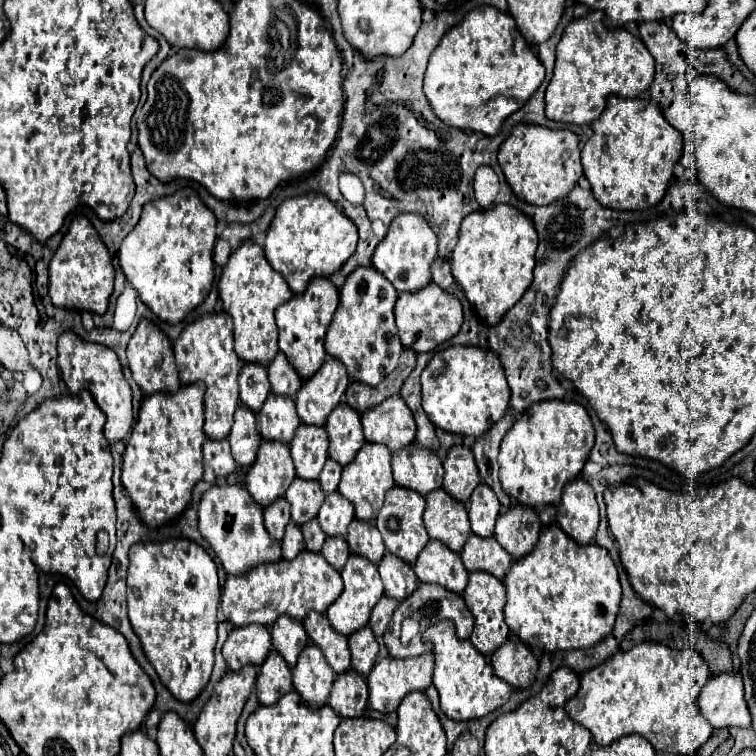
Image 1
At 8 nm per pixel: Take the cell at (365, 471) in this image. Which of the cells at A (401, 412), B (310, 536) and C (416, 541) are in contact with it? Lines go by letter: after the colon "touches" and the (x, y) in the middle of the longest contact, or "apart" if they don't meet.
A: touches (379, 443)
B: apart
C: touches (383, 502)

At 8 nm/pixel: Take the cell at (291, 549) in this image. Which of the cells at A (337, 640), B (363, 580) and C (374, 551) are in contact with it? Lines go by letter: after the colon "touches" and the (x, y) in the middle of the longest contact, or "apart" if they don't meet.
A: apart
B: apart
C: apart

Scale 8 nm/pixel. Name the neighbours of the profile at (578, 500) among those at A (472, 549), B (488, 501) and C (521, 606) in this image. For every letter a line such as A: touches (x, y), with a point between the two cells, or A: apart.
A: apart
B: apart
C: touches (571, 537)

